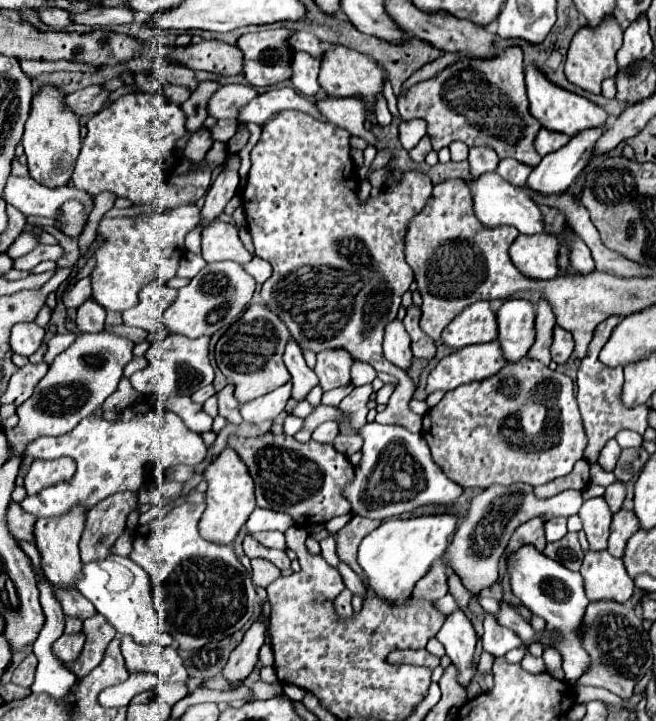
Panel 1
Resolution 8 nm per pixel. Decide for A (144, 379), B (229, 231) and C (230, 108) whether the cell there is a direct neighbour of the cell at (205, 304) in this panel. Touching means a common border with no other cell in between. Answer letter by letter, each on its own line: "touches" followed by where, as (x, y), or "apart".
A: touches (186, 336)
B: touches (226, 260)
C: apart

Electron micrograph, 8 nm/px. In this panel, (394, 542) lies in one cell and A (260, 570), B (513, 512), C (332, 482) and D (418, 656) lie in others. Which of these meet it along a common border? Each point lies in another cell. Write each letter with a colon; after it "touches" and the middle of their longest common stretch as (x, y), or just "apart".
A: apart
B: touches (451, 538)
C: apart
D: apart

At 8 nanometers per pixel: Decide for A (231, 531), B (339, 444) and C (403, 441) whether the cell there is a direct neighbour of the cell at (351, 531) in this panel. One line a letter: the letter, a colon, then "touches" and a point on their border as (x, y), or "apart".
A: apart
B: apart
C: touches (367, 517)

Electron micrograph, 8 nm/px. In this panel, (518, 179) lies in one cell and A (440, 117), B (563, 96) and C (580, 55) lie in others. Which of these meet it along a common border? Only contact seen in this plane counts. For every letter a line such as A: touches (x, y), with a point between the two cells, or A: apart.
A: touches (517, 161)
B: apart
C: apart

